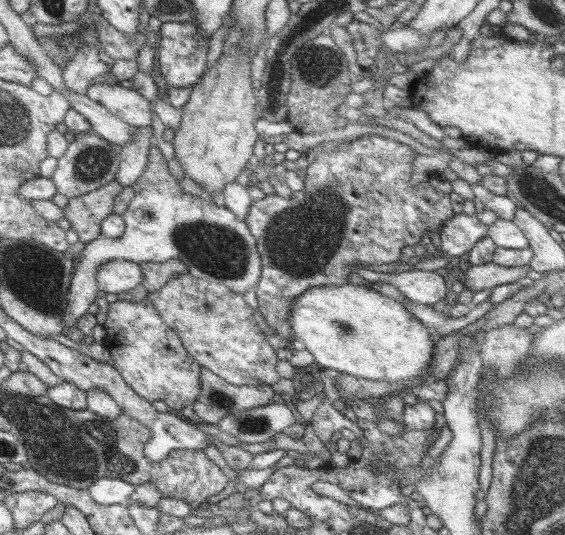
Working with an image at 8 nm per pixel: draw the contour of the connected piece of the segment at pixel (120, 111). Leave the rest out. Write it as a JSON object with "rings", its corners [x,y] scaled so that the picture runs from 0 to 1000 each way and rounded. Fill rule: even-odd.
{"rings":[[[170,155],[154,166],[150,176],[228,237],[260,239],[271,230],[267,193],[239,166],[227,166],[214,157]]]}

